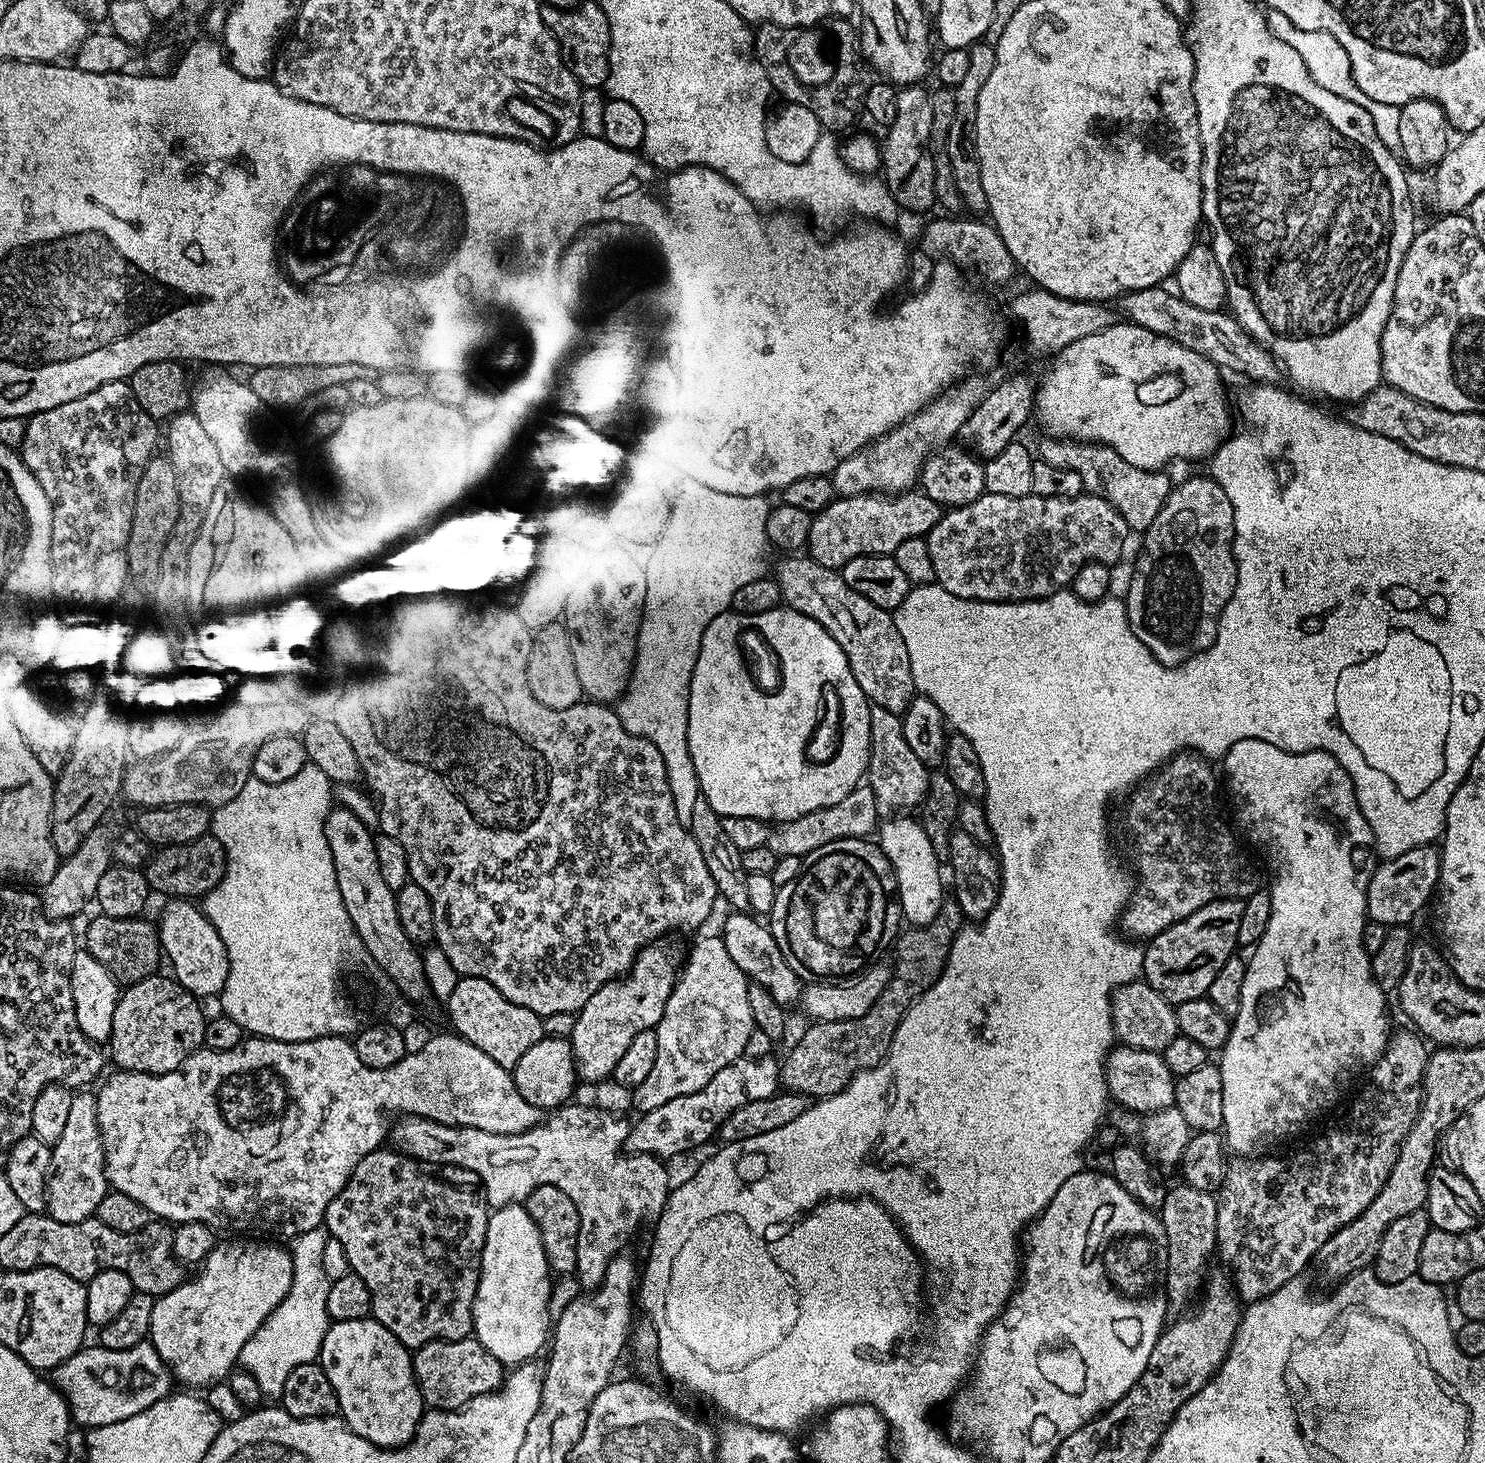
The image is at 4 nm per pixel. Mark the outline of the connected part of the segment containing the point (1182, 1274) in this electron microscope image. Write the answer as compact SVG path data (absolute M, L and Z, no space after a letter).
M1185 1184L1173 1185L1158 1210L1167 1238L1167 1284L1168 1303L1173 1309L1183 1309L1199 1291L1205 1277L1204 1268L1216 1249L1217 1202L1213 1193L1198 1190Z

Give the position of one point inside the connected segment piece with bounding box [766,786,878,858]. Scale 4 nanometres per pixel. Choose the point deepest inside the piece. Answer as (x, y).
(855, 817)

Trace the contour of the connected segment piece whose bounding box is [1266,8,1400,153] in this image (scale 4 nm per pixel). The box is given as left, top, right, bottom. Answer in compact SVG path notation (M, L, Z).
M1273 8L1267 9L1266 15L1268 28L1274 34L1274 38L1282 38L1282 42L1287 42L1293 50L1298 50L1302 62L1306 62L1306 70L1310 70L1310 78L1314 78L1314 82L1318 82L1318 86L1330 90L1330 94L1338 94L1338 98L1346 98L1365 108L1370 114L1370 118L1374 118L1374 130L1378 130L1378 138L1382 138L1382 146L1386 146L1391 152L1399 153L1398 114L1400 105L1374 102L1374 98L1366 98L1366 94L1362 94L1362 90L1358 90L1352 77L1350 58L1346 54L1346 50L1342 50L1342 42L1338 42L1338 38L1334 38L1328 32L1298 30L1298 26L1294 26L1294 22L1290 22L1290 18L1286 18L1286 14Z

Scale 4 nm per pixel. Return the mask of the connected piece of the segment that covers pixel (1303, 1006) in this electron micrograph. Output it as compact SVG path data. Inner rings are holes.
M1242 738L1242 742L1234 742L1234 746L1230 746L1230 750L1223 756L1222 764L1241 830L1256 844L1264 844L1268 840L1268 856L1272 859L1270 922L1266 922L1266 934L1262 934L1260 941L1251 949L1252 957L1247 957L1246 978L1242 978L1242 1002L1238 1006L1238 1014L1231 1021L1232 1029L1224 1047L1218 1053L1218 1067L1222 1074L1222 1135L1227 1147L1231 1151L1233 1148L1237 1157L1256 1158L1267 1153L1271 1144L1286 1139L1292 1131L1332 1107L1349 1082L1352 1068L1370 1066L1384 1052L1390 1027L1388 1028L1388 1008L1384 1005L1386 993L1374 978L1372 957L1362 942L1364 924L1369 921L1366 894L1374 867L1372 828L1358 806L1356 791L1346 770L1328 752L1287 752L1258 738Z

